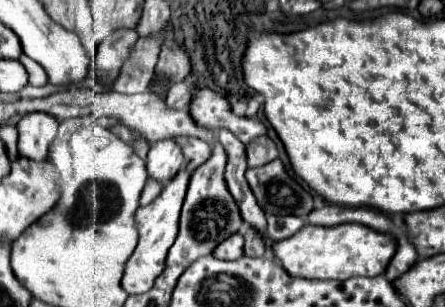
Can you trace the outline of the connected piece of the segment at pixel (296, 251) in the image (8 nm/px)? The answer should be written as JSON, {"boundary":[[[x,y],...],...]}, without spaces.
{"boundary":[[[306,224],[298,234],[272,242],[274,258],[294,278],[306,280],[348,280],[352,276],[380,276],[394,256],[396,242],[392,236],[376,232],[362,224],[338,224],[332,228]]]}

